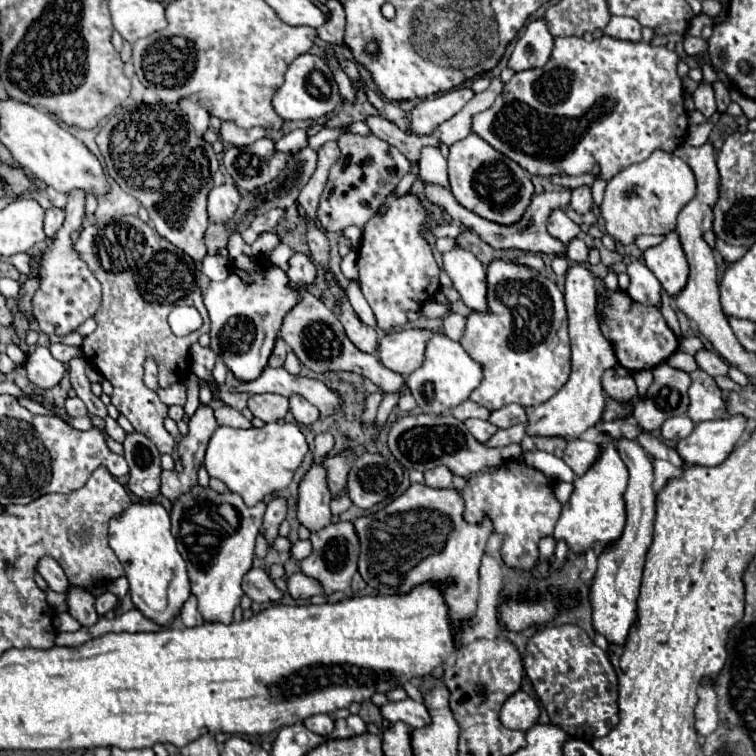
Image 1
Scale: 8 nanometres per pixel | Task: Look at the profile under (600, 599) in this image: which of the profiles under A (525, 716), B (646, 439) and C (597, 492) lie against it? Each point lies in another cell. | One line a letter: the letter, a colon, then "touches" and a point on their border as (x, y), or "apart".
A: apart
B: touches (644, 449)
C: touches (623, 494)

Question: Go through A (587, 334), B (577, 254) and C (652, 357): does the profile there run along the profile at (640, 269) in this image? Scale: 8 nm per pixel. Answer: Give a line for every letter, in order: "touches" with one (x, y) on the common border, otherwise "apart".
A: apart
B: apart
C: touches (639, 301)

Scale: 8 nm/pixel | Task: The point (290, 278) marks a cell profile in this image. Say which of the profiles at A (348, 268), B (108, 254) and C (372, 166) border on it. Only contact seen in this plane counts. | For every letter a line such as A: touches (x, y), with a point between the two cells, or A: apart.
A: apart
B: touches (206, 309)
C: apart

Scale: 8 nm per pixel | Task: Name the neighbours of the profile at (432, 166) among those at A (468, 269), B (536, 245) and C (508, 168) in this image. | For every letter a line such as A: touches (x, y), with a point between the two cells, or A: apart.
A: apart
B: touches (437, 183)
C: touches (447, 172)

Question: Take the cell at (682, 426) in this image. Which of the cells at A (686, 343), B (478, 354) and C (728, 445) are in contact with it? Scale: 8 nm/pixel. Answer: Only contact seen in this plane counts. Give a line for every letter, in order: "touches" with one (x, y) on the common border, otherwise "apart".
A: apart
B: apart
C: touches (685, 437)

